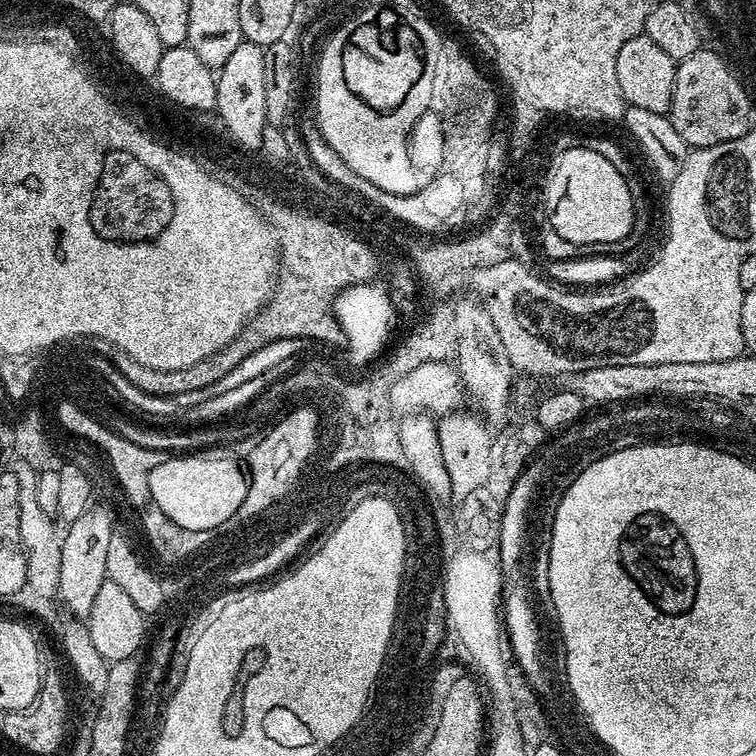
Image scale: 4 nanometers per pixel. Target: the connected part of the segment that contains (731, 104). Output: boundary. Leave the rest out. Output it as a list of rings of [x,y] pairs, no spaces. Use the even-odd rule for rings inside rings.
[[[701,47],[699,52],[677,63],[670,119],[689,149],[714,146],[718,142],[738,138],[750,127],[746,111],[748,104],[745,103],[744,92],[737,87],[725,63],[714,51]]]

